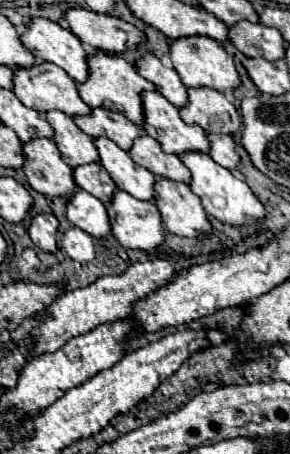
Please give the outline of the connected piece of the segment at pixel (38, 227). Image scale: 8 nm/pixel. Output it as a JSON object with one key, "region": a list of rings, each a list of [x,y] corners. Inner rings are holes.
{"region":[[[42,213],[36,215],[32,219],[32,225],[28,229],[28,235],[32,239],[32,243],[48,253],[56,253],[58,251],[58,243],[56,243],[56,233],[58,233],[58,219],[54,215]]]}

